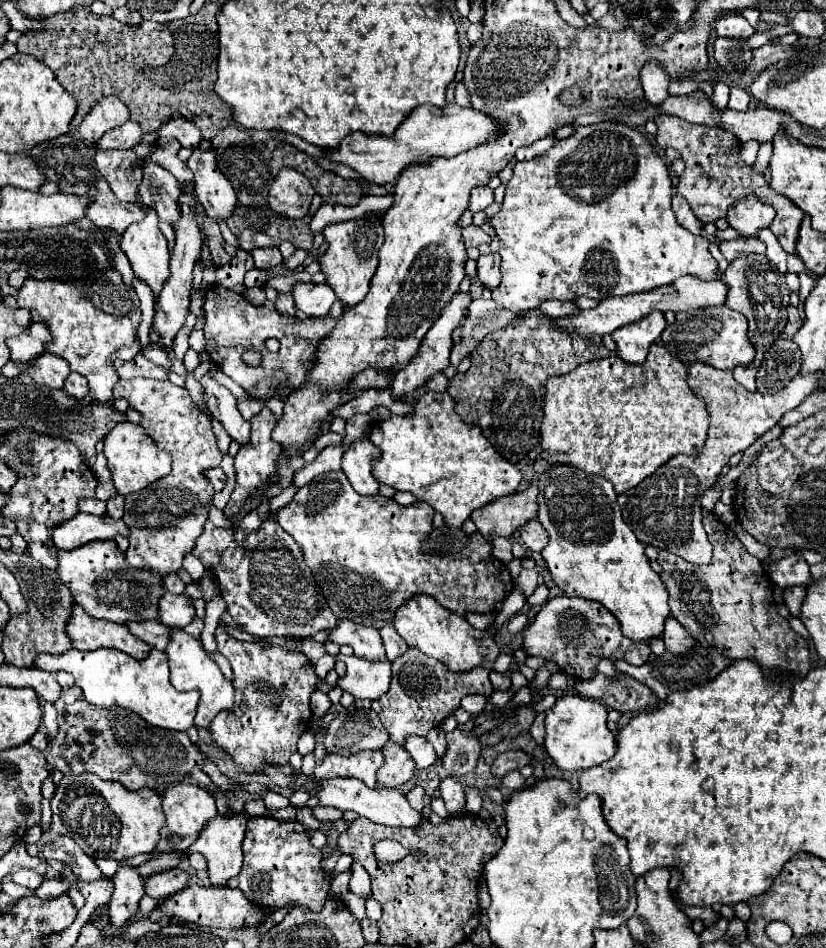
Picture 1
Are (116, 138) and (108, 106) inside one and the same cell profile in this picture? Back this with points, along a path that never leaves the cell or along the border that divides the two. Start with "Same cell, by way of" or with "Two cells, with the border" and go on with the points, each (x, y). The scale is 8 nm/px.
Two cells, with the border (94, 148), (107, 131), (120, 127), (130, 118)

